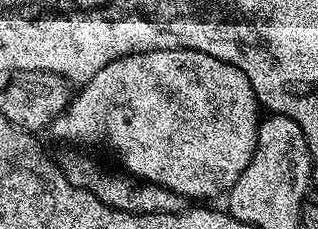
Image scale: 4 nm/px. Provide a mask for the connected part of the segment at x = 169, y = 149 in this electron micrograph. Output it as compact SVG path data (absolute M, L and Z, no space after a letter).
M155 50L154 52L142 52L141 54L128 54L124 58L119 58L114 60L110 64L106 64L106 68L102 68L102 72L98 72L92 79L88 82L83 83L79 87L80 95L78 93L71 99L71 103L61 112L56 119L53 120L50 133L57 138L60 142L77 142L77 147L88 148L84 146L109 146L110 149L116 153L116 158L125 166L127 173L131 177L142 181L142 182L154 182L157 186L165 186L166 189L174 191L176 194L182 195L185 200L192 200L192 198L200 198L196 200L208 200L204 198L216 198L223 195L225 192L231 190L232 185L236 183L237 180L242 176L242 172L246 168L246 164L250 164L250 160L254 156L256 151L256 141L258 140L258 128L260 127L262 121L262 107L260 101L254 96L254 88L250 83L248 83L247 76L241 72L238 68L234 68L234 64L226 64L226 60L218 60L218 56L206 56L206 52L194 52L193 50Z

